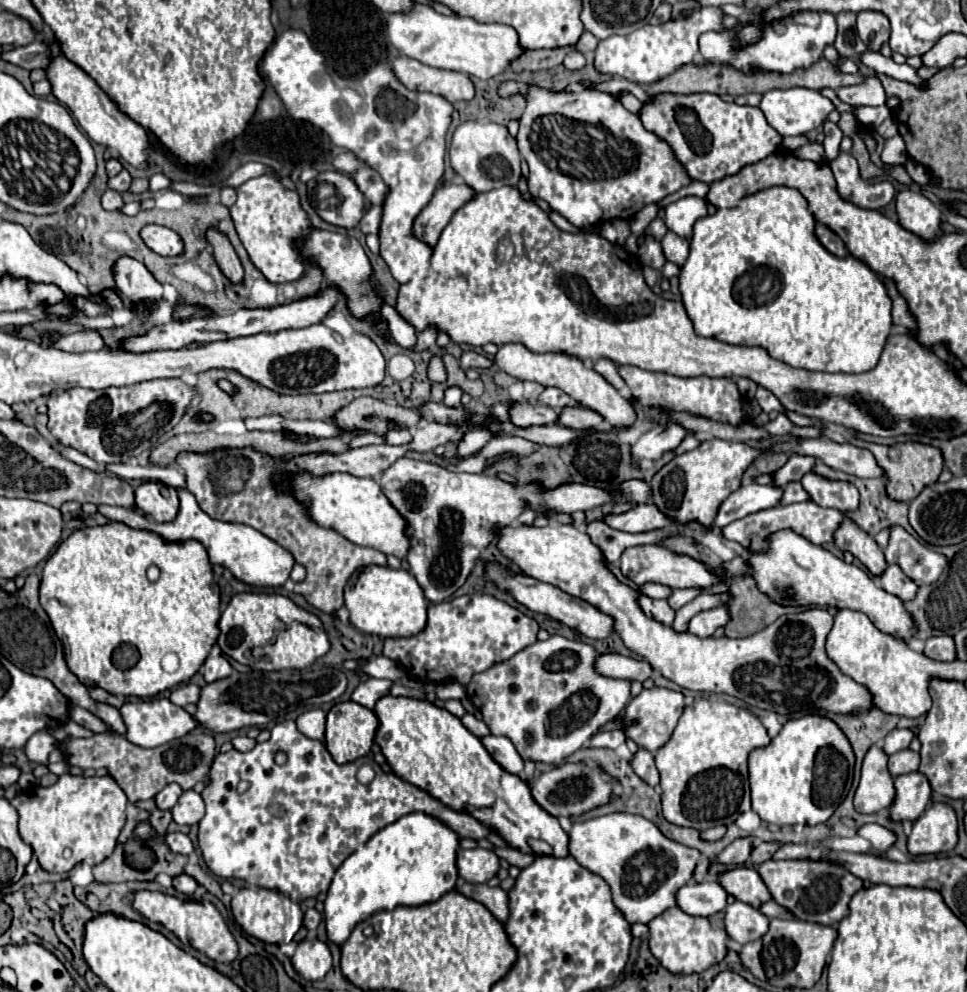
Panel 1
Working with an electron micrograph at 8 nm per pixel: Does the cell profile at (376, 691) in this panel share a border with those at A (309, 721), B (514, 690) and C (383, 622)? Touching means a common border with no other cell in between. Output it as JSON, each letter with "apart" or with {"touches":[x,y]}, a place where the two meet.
{"A":"apart","B":"apart","C":"apart"}

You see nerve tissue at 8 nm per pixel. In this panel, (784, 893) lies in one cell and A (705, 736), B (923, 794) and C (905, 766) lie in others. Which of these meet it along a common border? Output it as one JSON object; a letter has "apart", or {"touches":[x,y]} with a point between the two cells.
{"A":"apart","B":"apart","C":"apart"}

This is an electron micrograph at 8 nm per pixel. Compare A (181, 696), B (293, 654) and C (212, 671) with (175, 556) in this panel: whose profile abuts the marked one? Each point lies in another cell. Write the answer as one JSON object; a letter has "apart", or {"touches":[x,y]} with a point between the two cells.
{"A":{"touches":[179,683]},"B":{"touches":[218,626]},"C":{"touches":[203,662]}}

